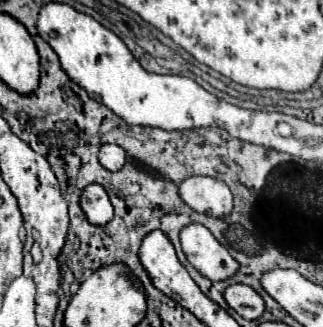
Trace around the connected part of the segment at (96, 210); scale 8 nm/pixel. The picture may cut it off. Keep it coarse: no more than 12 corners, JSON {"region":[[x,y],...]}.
{"region":[[88,185],[80,207],[92,225],[106,225],[114,207],[102,185]]}

